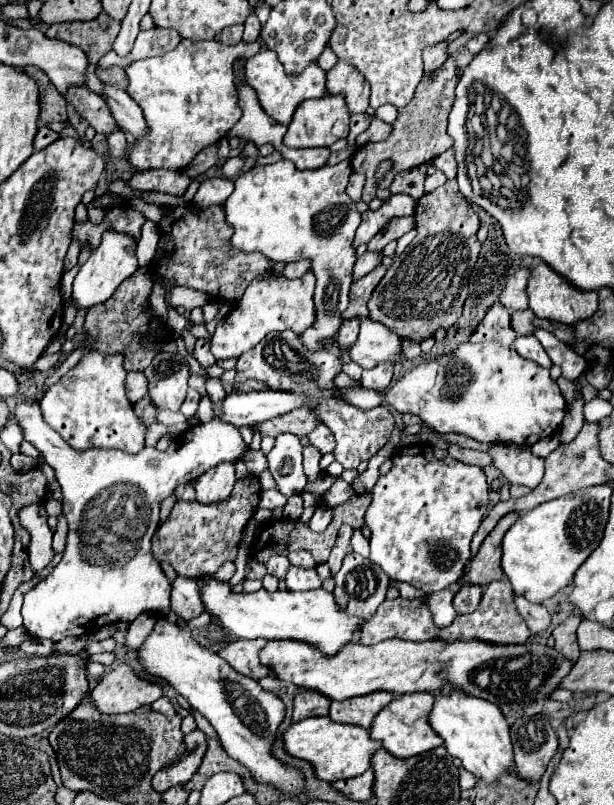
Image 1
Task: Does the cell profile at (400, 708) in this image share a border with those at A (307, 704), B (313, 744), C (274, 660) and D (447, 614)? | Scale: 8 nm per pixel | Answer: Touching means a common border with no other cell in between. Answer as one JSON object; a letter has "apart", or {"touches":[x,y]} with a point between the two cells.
{"A":"apart","B":{"touches":[374,738]},"C":{"touches":[418,691]},"D":"apart"}

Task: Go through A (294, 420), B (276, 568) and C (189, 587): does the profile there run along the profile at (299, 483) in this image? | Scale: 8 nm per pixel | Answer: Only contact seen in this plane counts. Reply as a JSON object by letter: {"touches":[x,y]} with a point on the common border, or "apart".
{"A":{"touches":[288,432]},"B":"apart","C":"apart"}

